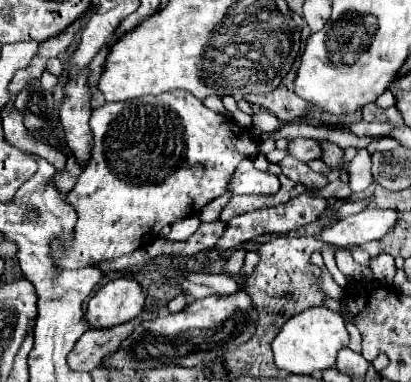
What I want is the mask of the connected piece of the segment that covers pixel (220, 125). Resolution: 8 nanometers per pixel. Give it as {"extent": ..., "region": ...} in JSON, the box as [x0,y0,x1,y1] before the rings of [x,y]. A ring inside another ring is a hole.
{"extent":[51,91,259,273],"region":[[[167,91],[155,99],[143,97],[137,103],[105,103],[91,113],[89,125],[93,131],[93,157],[79,175],[75,187],[67,193],[67,203],[77,213],[73,241],[51,241],[57,273],[63,269],[81,269],[99,261],[133,253],[135,249],[145,247],[155,237],[159,237],[165,225],[189,215],[199,215],[199,211],[209,201],[227,191],[227,183],[239,161],[259,153],[259,141],[249,133],[249,129],[239,127],[227,115],[207,109],[187,91]],[[197,165],[203,167],[201,177],[195,175]]]}

